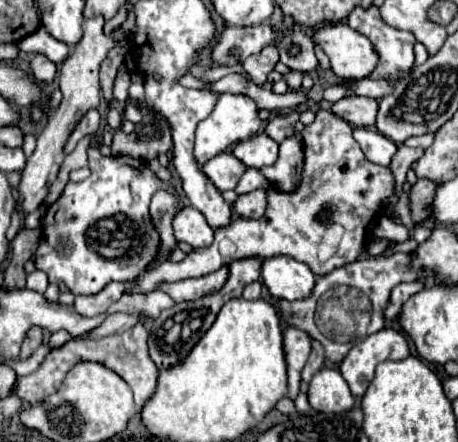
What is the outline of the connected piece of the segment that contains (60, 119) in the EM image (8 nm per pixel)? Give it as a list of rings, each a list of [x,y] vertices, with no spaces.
[[[96,16],[90,20],[84,20],[84,36],[82,40],[74,46],[74,50],[70,52],[70,56],[64,60],[62,70],[60,70],[60,90],[64,94],[58,110],[50,116],[48,124],[44,126],[42,134],[38,136],[38,144],[34,154],[28,158],[26,168],[22,172],[22,182],[20,182],[20,194],[22,194],[22,210],[28,214],[32,210],[36,210],[42,200],[48,196],[50,184],[56,180],[60,164],[64,160],[64,144],[68,140],[68,136],[72,134],[72,130],[76,128],[76,122],[80,122],[80,118],[92,110],[98,108],[100,104],[100,81],[99,71],[102,60],[106,58],[108,50],[114,46],[121,45],[127,50],[130,49],[128,40],[116,41],[104,34],[104,18]]]

